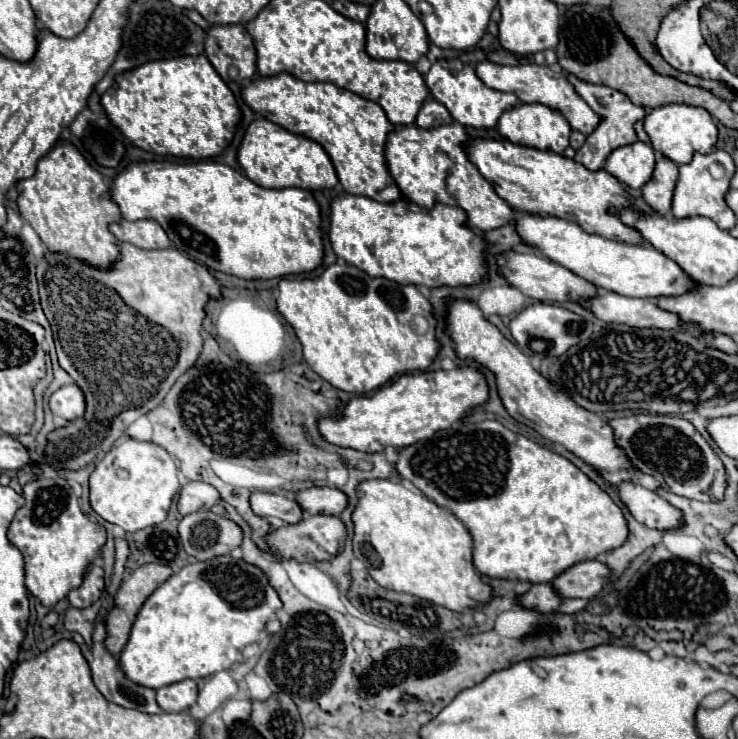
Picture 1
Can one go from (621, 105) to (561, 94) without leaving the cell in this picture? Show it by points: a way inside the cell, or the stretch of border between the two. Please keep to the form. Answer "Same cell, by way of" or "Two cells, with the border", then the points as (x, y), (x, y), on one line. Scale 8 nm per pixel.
Two cells, with the border (565, 73), (565, 78), (571, 84), (572, 89), (575, 89), (575, 92), (599, 116), (600, 122), (595, 129)

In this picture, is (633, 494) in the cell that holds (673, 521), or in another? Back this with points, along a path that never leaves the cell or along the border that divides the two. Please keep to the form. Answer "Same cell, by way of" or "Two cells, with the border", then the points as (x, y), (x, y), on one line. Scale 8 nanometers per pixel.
Same cell, by way of (652, 507)

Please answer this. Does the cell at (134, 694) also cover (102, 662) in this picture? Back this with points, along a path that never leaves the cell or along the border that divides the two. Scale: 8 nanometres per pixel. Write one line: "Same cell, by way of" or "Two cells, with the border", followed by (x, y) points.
Same cell, by way of (118, 675)

